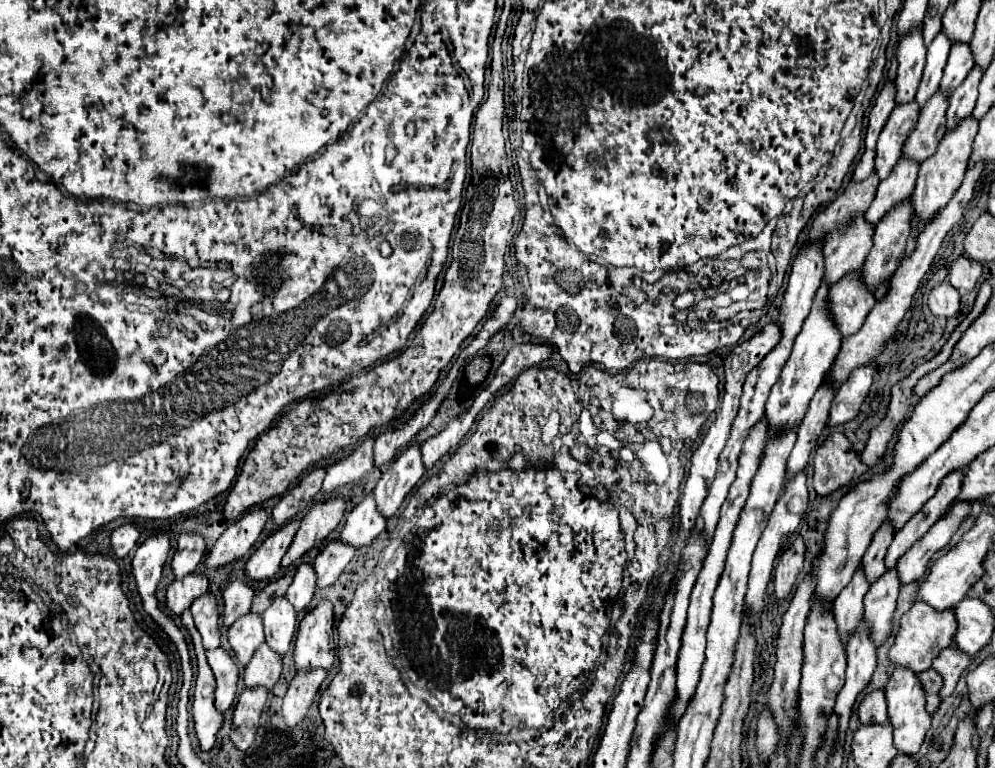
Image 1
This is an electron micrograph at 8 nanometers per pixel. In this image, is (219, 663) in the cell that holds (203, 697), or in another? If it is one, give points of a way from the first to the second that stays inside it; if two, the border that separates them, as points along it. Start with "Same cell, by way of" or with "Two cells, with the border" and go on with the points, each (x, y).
Two cells, with the border (205, 651), (208, 665), (210, 666), (210, 669), (212, 669), (213, 676), (216, 680), (215, 708), (217, 709), (217, 712), (223, 714)

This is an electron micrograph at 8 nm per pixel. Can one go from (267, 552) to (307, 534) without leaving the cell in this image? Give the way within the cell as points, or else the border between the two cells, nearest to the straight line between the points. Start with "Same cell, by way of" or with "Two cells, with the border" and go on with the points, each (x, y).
Two cells, with the border (281, 566), (281, 560), (284, 558), (286, 551), (288, 551), (288, 549), (290, 548), (296, 531), (300, 528), (301, 519)

